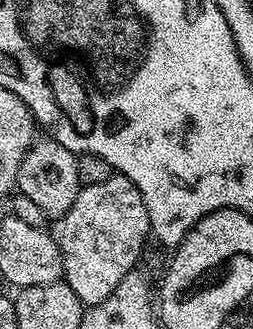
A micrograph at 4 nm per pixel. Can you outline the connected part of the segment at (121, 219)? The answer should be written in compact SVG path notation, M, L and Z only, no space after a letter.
M114 173L99 185L81 186L74 205L58 220L63 282L78 293L85 308L98 305L118 289L118 281L137 266L152 226L142 193L130 180Z

